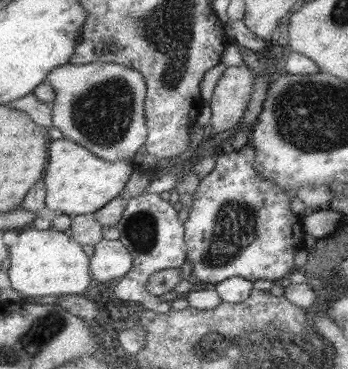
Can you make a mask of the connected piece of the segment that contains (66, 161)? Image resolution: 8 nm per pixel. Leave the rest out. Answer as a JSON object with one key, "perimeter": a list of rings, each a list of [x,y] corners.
{"perimeter":[[[50,140],[48,147],[48,167],[45,170],[44,207],[66,216],[95,214],[107,202],[120,195],[129,179],[131,159],[109,162],[95,156],[87,148],[73,143],[73,140]]]}

